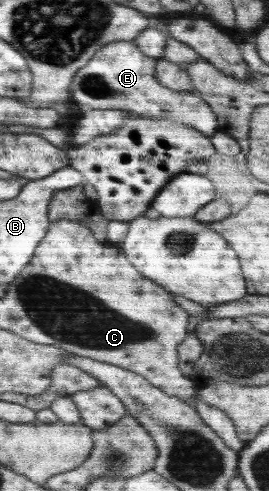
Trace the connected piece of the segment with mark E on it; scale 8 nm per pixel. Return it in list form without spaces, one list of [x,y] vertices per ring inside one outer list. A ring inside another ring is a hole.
[[[134,41],[107,43],[75,73],[69,86],[70,101],[65,102],[64,106],[69,109],[74,103],[82,113],[93,109],[121,108],[155,119],[183,122],[195,126],[209,138],[212,137],[218,132],[218,122],[209,103],[202,99],[199,92],[177,91],[165,87],[163,83],[157,83],[155,64],[158,59],[145,56]]]

